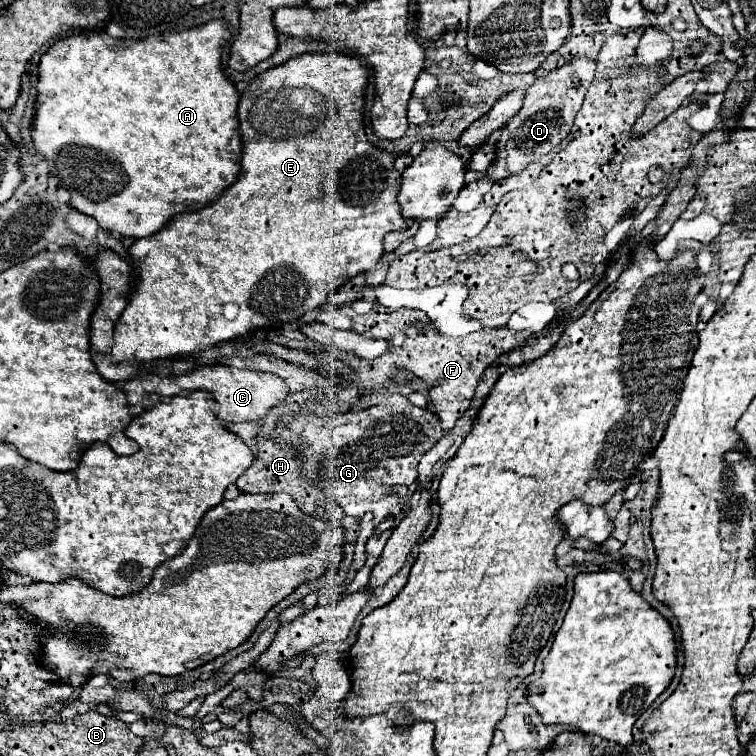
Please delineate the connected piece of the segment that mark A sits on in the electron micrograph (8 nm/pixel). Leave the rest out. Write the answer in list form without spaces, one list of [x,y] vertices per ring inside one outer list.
[[[208,21],[198,27],[180,31],[180,33],[168,33],[166,39],[162,35],[150,35],[146,39],[140,39],[136,43],[130,43],[122,47],[122,39],[114,39],[106,35],[104,31],[92,33],[92,35],[72,35],[66,39],[56,41],[40,59],[40,79],[38,79],[38,107],[32,127],[32,141],[38,153],[44,155],[44,159],[50,165],[50,175],[58,177],[60,187],[68,189],[72,193],[70,205],[84,215],[90,215],[98,221],[98,225],[110,233],[118,233],[124,237],[148,237],[152,233],[158,233],[164,229],[172,217],[178,213],[198,211],[214,203],[240,175],[240,157],[242,157],[242,141],[240,141],[240,123],[238,123],[238,101],[240,91],[234,87],[234,83],[222,73],[220,57],[222,47],[228,41],[230,33],[224,27],[224,21]]]

